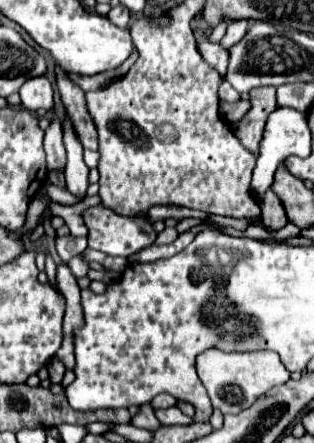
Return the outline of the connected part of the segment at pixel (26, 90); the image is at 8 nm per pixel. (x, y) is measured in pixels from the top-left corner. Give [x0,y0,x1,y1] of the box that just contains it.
[19,75,53,111]

